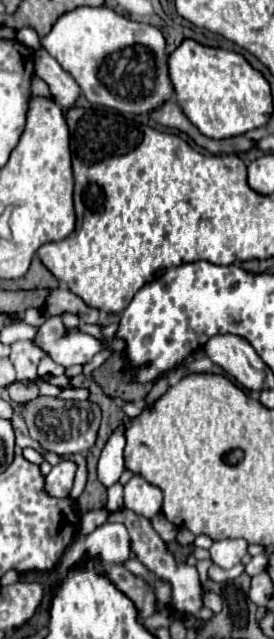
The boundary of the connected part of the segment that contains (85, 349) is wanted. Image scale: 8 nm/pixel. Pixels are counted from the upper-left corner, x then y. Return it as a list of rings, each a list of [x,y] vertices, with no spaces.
[[[51,316],[37,328],[33,344],[65,368],[91,362],[91,358],[103,348],[99,340],[79,328],[67,328],[59,316]]]

